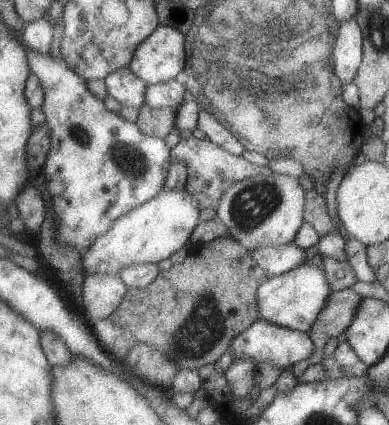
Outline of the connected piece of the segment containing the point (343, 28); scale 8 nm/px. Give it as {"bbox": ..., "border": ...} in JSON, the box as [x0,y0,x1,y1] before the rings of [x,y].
{"bbox":[332,17,363,86],"border":[[[355,17],[340,22],[332,57],[334,71],[344,86],[353,82],[363,58],[363,31]]]}

